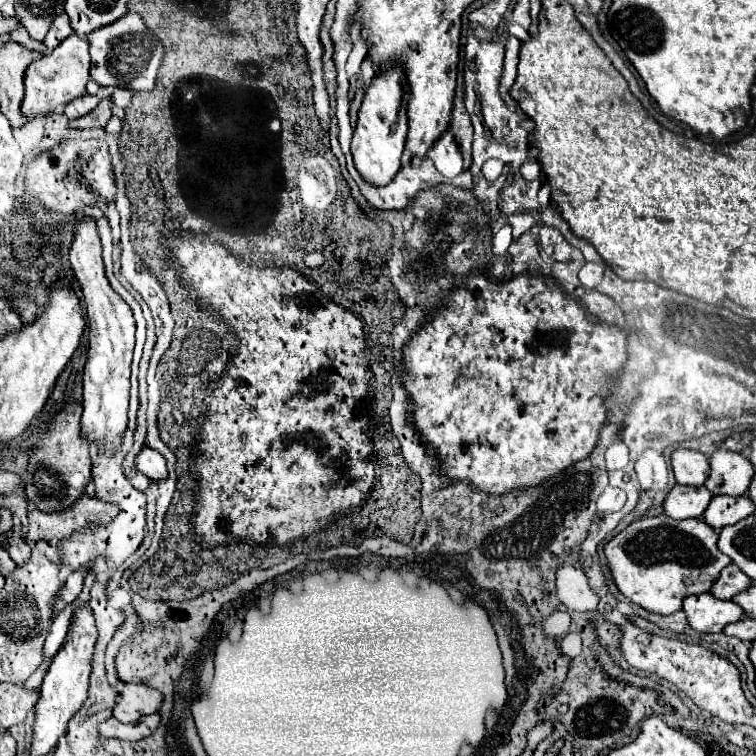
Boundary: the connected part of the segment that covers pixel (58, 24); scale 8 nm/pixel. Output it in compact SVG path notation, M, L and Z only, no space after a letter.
M63 13L63 15L57 15L55 17L55 21L51 23L51 29L49 29L49 33L47 33L47 37L45 37L45 45L47 45L47 49L55 49L63 39L67 39L69 35L71 35L73 31L71 31L71 21L67 19L67 15Z

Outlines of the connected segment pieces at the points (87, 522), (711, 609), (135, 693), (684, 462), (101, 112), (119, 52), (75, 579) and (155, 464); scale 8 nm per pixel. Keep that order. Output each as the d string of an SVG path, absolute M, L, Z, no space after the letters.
M83 495L71 509L53 515L31 509L25 541L47 541L51 545L57 545L63 539L69 539L75 531L87 531L91 525L109 523L117 513L119 507L115 507L113 503L103 503L101 499L89 495Z
M701 593L701 595L689 595L683 599L683 611L687 613L689 625L695 631L701 633L721 633L723 627L727 627L733 621L739 621L745 617L745 611L735 603L735 601L719 601L711 593Z
M125 685L123 693L119 693L117 705L113 707L113 717L123 723L135 723L143 715L159 713L163 703L163 693L151 689L147 685Z
M677 449L671 455L671 465L677 483L691 487L701 487L707 481L707 471L711 471L709 457L689 449Z
M103 99L91 113L83 115L83 119L73 119L69 125L71 127L77 127L77 129L85 129L85 127L105 127L109 117L111 117L111 99Z
M127 13L123 19L93 31L89 37L91 43L91 77L99 85L107 87L127 87L133 91L151 91L159 67L165 57L163 43L151 33L139 13Z
M85 565L85 567L79 567L75 573L71 573L71 575L67 577L67 583L65 583L63 589L59 591L59 601L63 599L65 603L73 603L73 601L79 597L81 589L83 589L85 575L87 575L89 571L91 571L91 565Z
M143 447L143 451L137 455L135 467L143 475L147 475L151 481L167 479L167 461L163 459L163 455L159 455L157 451L153 451L149 447Z

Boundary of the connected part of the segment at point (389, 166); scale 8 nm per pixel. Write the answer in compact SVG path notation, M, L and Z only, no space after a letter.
M387 67L387 71L379 71L379 75L375 75L375 79L371 79L371 85L365 89L365 99L359 109L359 121L355 125L351 141L353 161L361 177L375 185L389 183L401 167L401 153L405 149L405 141L407 141L407 81L403 79L403 67Z

